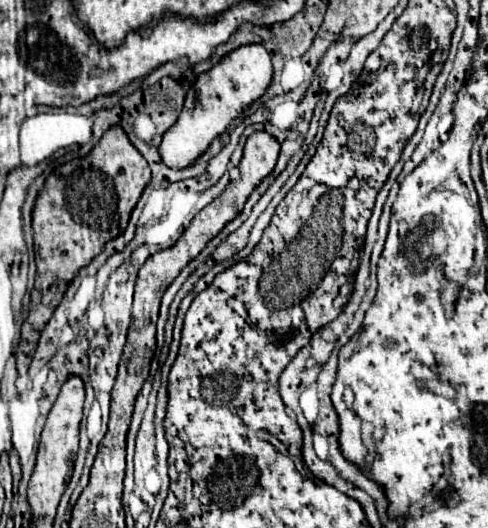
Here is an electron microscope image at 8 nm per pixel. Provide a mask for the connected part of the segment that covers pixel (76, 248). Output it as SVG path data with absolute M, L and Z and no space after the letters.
M122 127L108 129L100 143L82 161L62 165L46 179L44 191L38 195L32 213L38 275L32 289L30 315L22 325L22 341L16 351L20 375L28 373L40 333L54 315L54 309L62 301L70 281L82 267L88 267L90 261L102 253L108 241L126 231L130 213L148 183L150 167L128 141Z

